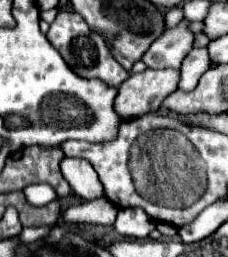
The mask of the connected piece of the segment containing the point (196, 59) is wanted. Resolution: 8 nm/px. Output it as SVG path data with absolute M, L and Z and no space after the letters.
M191 49L189 55L183 59L181 65L181 79L179 79L179 89L181 91L191 91L199 77L211 67L211 61L207 57L207 49Z

